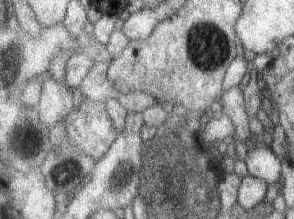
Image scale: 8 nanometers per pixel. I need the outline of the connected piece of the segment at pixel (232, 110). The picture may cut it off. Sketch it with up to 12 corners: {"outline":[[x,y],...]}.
{"outline":[[240,86],[222,96],[222,113],[237,126],[236,138],[250,143],[250,114]]}

